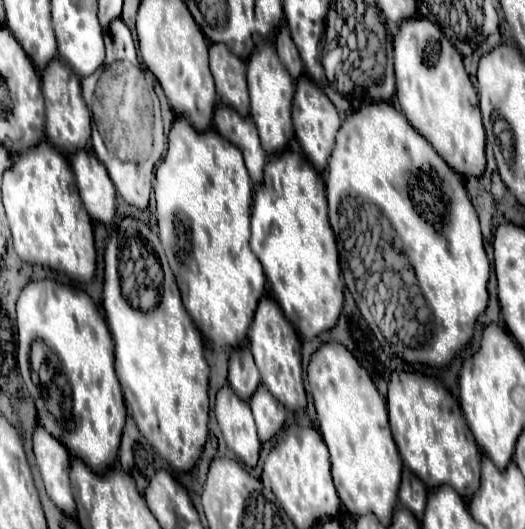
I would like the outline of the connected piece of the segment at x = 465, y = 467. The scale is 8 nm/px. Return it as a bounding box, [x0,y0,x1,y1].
[387,372,481,500]

